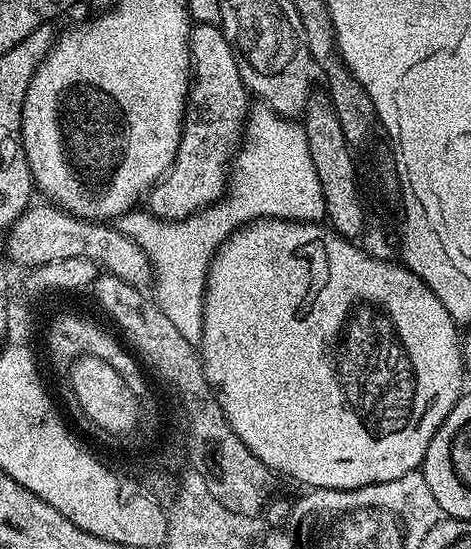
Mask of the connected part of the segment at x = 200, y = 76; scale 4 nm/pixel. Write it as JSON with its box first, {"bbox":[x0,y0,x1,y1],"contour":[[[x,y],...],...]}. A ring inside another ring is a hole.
{"bbox":[145,23,249,220],"contour":[[[196,23],[191,29],[191,83],[187,94],[187,110],[183,117],[183,133],[171,169],[151,187],[145,197],[151,215],[161,220],[184,220],[195,212],[223,199],[229,187],[229,173],[245,135],[245,121],[249,111],[249,91],[237,70],[231,43],[225,38],[222,27]]]}

